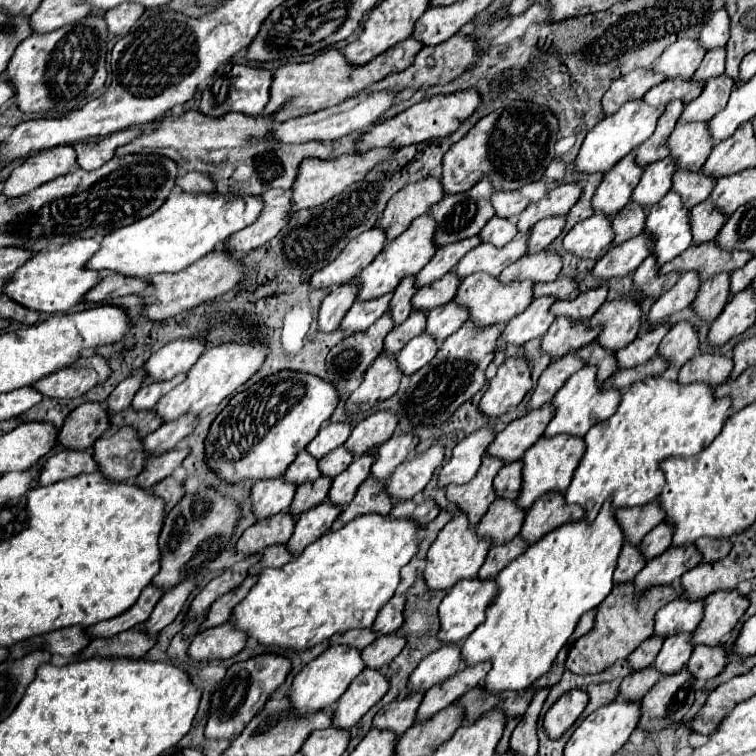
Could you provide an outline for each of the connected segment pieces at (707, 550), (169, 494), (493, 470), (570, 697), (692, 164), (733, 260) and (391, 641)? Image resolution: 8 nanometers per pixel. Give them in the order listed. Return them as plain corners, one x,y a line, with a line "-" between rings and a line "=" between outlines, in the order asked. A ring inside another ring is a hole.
695,541
703,561
707,563
713,563
713,561
719,561
723,557
727,557
727,553
731,551
731,541
=
167,477
159,485
155,485
153,495
161,497
165,501
165,513
169,513
183,497
183,483
175,481
173,477
=
485,455
477,475
467,485
457,485
457,487
449,485
447,487
447,501
455,503
459,513
463,513
463,515
467,513
471,527
475,527
479,523
479,519
489,509
489,505
495,501
493,479
501,467
503,467
503,463
499,459
=
575,689
575,693
567,693
567,697
561,697
559,701
555,701
555,705
545,713
545,719
543,719
543,729
545,729
547,737
559,739
583,713
587,701
589,701
589,695
579,689
=
705,121
705,123
677,123
665,145
677,169
699,171
707,161
715,143
709,137
=
711,241
711,243
703,243
703,245
691,245
681,255
677,255
673,261
663,265
663,269
659,269
659,273
665,275
669,271
677,271
679,275
683,275
687,271
695,271
699,275
699,279
705,281
723,271
733,273
737,267
743,267
749,259
751,259
751,253
739,253
739,251
727,253
=
379,635
369,647
365,647
361,651
361,659
363,659
365,667
381,669
401,653
403,645
405,645
405,639
401,639
397,635

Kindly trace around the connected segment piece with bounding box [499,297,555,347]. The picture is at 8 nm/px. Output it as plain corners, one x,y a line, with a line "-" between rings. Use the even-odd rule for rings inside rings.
553,297
533,299
531,305
523,313
519,313
519,317
511,319
505,325
499,341
503,345
521,347
535,337
543,337
543,333
547,333
549,325
555,321
555,317
549,313
549,307
553,301
555,301

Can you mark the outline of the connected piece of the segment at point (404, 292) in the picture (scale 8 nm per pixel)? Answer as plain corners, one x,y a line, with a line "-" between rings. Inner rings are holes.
407,277
403,279
397,289
393,291
393,299
389,303
389,315
397,325
401,325
405,321
405,317
409,317
411,313
411,297
415,293
415,287
413,287
413,277

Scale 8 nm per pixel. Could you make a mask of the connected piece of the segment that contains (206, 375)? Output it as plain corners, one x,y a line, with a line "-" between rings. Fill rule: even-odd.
225,343
213,349
207,349
203,357
199,357
199,361
191,367
185,381
159,399
155,413
165,423
169,423
179,419
181,415
203,415
215,409
225,397
235,393
237,387
241,387
247,379
251,379
257,373
267,353
269,351
263,345
237,345
237,343

